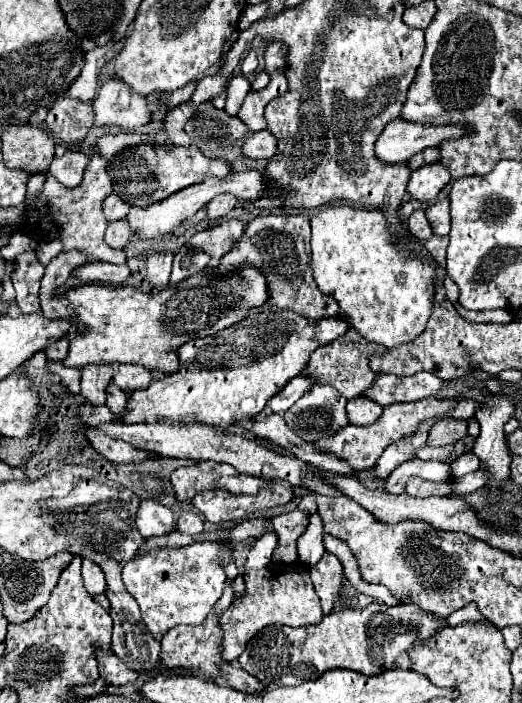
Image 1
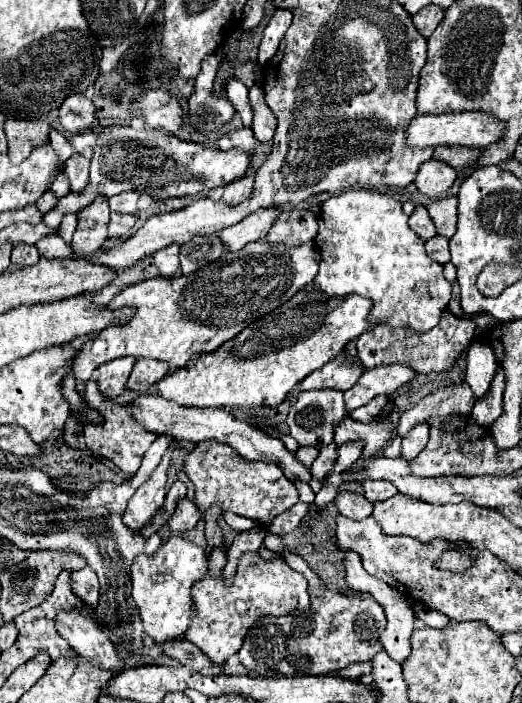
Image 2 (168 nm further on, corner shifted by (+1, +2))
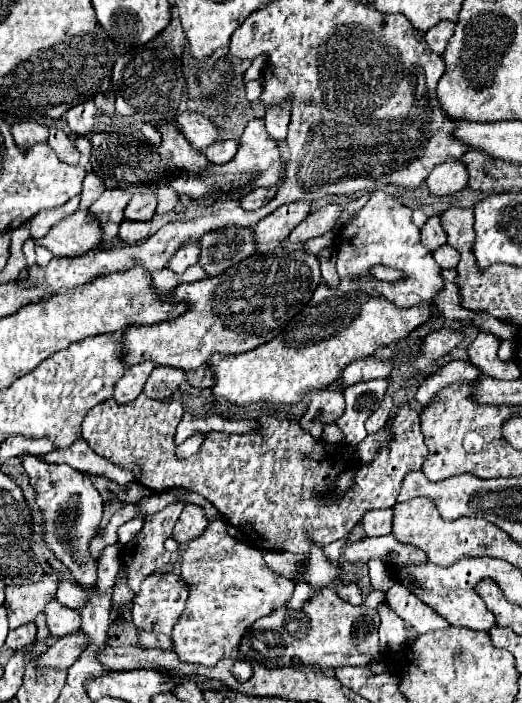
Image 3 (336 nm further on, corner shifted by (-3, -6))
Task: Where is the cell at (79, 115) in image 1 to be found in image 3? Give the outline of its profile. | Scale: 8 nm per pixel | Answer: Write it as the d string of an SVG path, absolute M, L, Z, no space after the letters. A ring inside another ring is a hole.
M88 100L88 102L82 102L82 104L74 106L74 108L70 108L64 118L66 118L70 130L76 136L90 134L92 128L94 128L94 124L96 124L96 108L94 108L94 102Z

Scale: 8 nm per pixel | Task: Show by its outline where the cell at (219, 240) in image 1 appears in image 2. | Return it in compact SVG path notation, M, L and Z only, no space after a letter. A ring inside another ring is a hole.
M262 208L262 210L256 210L254 214L246 216L240 224L224 228L218 236L228 246L228 250L236 252L236 250L244 248L250 242L262 240L266 236L266 232L272 228L274 220L278 220L280 212L282 212L282 208Z

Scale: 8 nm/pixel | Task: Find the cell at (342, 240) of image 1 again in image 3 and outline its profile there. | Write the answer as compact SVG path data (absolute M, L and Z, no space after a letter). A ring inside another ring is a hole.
M374 192L366 206L340 228L334 238L340 292L364 292L374 298L386 298L400 308L410 308L424 302L434 304L434 300L444 292L444 278L440 274L442 268L438 268L432 254L420 244L420 230L412 224L410 214L412 210L394 200L390 194ZM374 266L402 270L406 278L402 282L374 282Z

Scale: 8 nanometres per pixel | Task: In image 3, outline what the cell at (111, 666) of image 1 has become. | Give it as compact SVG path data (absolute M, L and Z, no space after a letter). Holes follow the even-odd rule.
M52 600L44 612L46 612L46 624L50 628L50 634L56 638L70 636L82 630L80 614L58 604L58 600Z

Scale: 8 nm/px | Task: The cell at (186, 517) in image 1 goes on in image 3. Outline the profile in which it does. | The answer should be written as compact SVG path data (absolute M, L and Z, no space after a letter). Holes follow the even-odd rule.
M186 504L176 526L174 526L174 532L172 532L172 538L184 546L188 544L190 540L198 538L208 526L208 518L204 514L204 508L196 506L196 504Z

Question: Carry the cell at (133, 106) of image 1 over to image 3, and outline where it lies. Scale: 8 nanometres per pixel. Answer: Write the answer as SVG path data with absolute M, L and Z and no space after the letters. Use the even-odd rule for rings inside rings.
M182 112L176 116L176 126L178 130L184 134L184 138L196 148L196 150L202 150L204 146L210 146L212 142L220 140L214 124L198 114L198 112Z

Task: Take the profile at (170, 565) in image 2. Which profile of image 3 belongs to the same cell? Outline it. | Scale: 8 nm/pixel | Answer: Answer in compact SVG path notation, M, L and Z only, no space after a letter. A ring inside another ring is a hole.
M152 572L148 574L142 584L140 590L134 598L134 608L132 608L132 620L134 626L144 630L144 632L156 632L156 634L172 634L174 624L178 622L184 604L188 598L188 586L184 582L184 578L176 572Z

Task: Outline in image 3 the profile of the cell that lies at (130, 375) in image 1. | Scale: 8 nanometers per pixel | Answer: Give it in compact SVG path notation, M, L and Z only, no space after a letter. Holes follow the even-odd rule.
M156 366L144 384L144 394L154 400L166 400L178 390L182 380L184 380L182 370L170 366Z

